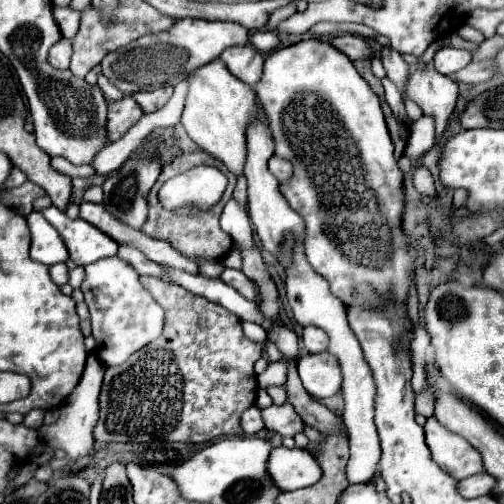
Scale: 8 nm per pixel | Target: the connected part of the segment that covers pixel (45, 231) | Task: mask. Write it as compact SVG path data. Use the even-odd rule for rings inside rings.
M32 211L26 219L32 231L30 257L44 265L66 263L68 249L64 247L64 239L60 239L60 233L44 219L44 215L40 215L38 211Z

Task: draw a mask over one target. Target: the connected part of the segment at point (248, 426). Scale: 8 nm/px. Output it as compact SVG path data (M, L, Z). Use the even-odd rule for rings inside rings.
M250 407L242 413L242 419L240 419L240 425L244 429L246 435L256 435L260 429L264 429L264 421L260 417L260 409L258 407Z

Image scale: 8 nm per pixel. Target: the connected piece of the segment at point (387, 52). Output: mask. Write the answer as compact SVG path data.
M382 47L382 53L380 53L380 59L386 67L386 73L388 77L396 83L396 87L400 91L404 91L406 87L406 81L408 81L408 73L410 73L410 65L404 61L404 57L394 51L392 47Z

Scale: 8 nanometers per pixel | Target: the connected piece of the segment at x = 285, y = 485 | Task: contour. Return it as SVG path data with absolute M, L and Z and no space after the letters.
M278 447L268 459L268 473L282 491L294 491L314 485L322 477L316 457L306 449Z

